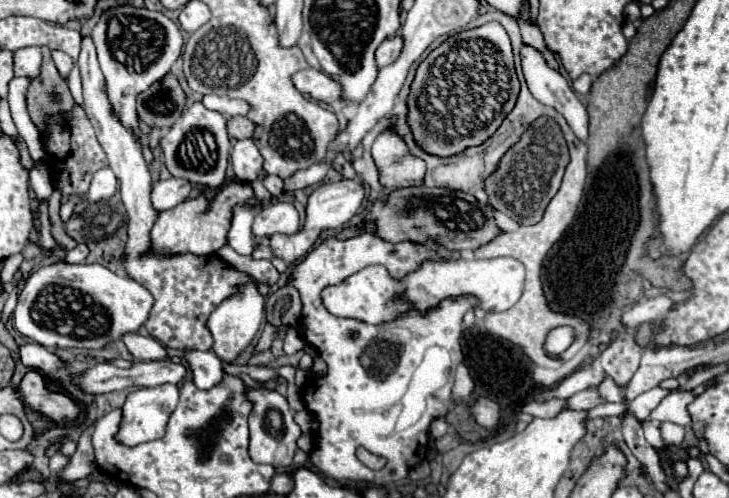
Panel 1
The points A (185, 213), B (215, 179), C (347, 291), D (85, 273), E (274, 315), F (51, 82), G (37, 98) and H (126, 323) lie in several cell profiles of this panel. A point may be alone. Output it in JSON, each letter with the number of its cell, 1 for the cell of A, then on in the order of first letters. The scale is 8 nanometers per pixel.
{"A":1,"B":2,"C":3,"D":4,"E":5,"F":6,"G":6,"H":4}

